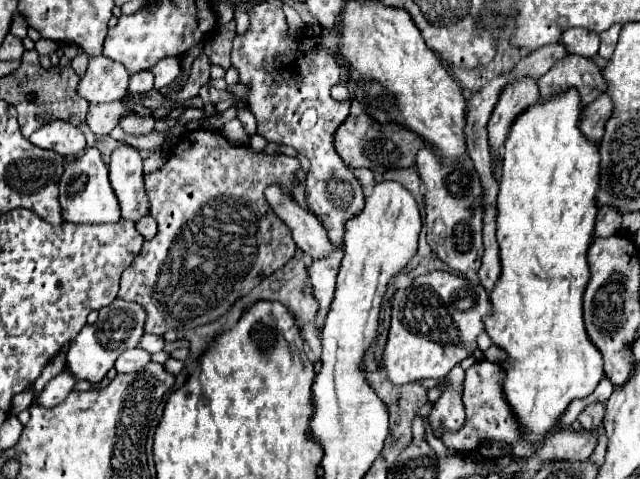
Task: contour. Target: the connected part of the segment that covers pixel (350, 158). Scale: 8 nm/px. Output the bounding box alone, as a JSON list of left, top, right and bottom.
[334,113,426,173]

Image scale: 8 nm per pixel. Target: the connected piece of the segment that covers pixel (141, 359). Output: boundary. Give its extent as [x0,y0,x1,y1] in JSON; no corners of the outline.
[116,347,150,373]

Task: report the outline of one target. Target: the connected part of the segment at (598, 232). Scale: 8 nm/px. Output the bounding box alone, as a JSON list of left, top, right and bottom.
[594,209,622,237]

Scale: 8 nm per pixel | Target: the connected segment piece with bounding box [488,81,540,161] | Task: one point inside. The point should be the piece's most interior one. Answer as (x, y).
(518, 97)

